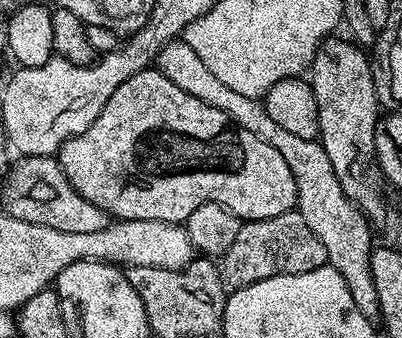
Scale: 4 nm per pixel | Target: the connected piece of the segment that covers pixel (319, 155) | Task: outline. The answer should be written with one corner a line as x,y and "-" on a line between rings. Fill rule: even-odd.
183,38
171,40
162,46
154,57
154,64
162,75
174,82
174,86
186,90
186,94
194,94
194,98
202,98
206,106
222,110
238,126
250,130
255,136
262,138
262,142
270,142
270,146
274,146
274,150
278,150
278,154
286,158
286,166
290,166
290,174
294,174
296,183
295,211
300,212
302,218
306,218
306,226
310,226
318,242
326,246
328,264
338,270
338,274
342,274
358,310
362,310
368,320
379,321
378,290
374,290
374,274
370,274
374,228
368,217
360,211
360,207
345,194
342,182
338,174
334,174
334,166
330,166
330,158
326,158
326,150
321,146
319,139
298,138
295,134
282,130
282,126
278,126
278,122
274,122
274,118
266,114
260,100
246,98
246,94
237,94
219,78
214,78
214,74
206,70
202,58
198,58
198,54
190,50

